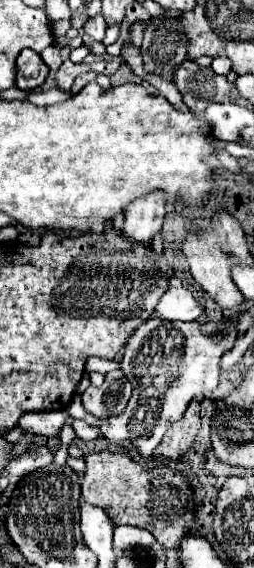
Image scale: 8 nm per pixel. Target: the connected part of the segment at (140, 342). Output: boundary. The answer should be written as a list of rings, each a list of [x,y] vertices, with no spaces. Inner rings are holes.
[[[153,317],[149,319],[149,323],[143,323],[137,327],[137,331],[129,337],[125,351],[123,351],[123,361],[121,367],[125,369],[131,385],[133,385],[133,395],[125,407],[125,411],[117,417],[111,417],[109,421],[97,421],[95,417],[89,417],[87,411],[83,411],[81,405],[81,397],[75,395],[71,405],[67,407],[67,413],[73,419],[83,419],[87,423],[93,423],[95,427],[101,429],[101,435],[117,445],[127,445],[127,447],[135,447],[141,455],[151,455],[153,449],[161,443],[165,431],[169,429],[169,425],[177,419],[181,419],[181,415],[185,413],[189,401],[205,391],[213,391],[219,385],[221,379],[221,357],[233,349],[237,337],[233,337],[233,331],[229,331],[229,335],[217,335],[215,331],[203,331],[201,323],[193,321],[193,323],[173,323],[173,327],[165,325],[163,319]]]

